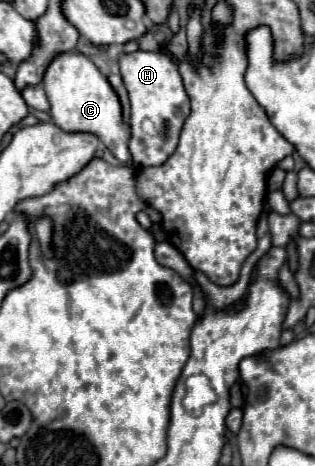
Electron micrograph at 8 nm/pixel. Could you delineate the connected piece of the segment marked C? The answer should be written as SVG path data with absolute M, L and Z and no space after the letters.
M83 53L55 55L43 75L43 89L51 103L49 113L55 125L65 131L87 131L97 135L117 159L131 165L131 153L127 147L129 127L123 121L119 97L89 57L85 57Z

